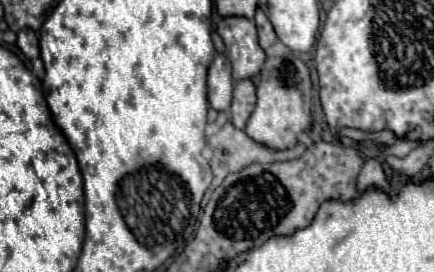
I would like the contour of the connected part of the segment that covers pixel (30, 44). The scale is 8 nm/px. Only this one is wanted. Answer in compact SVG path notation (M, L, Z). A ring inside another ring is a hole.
M23 29L17 33L17 47L23 51L27 59L37 59L39 57L39 41L33 29Z

